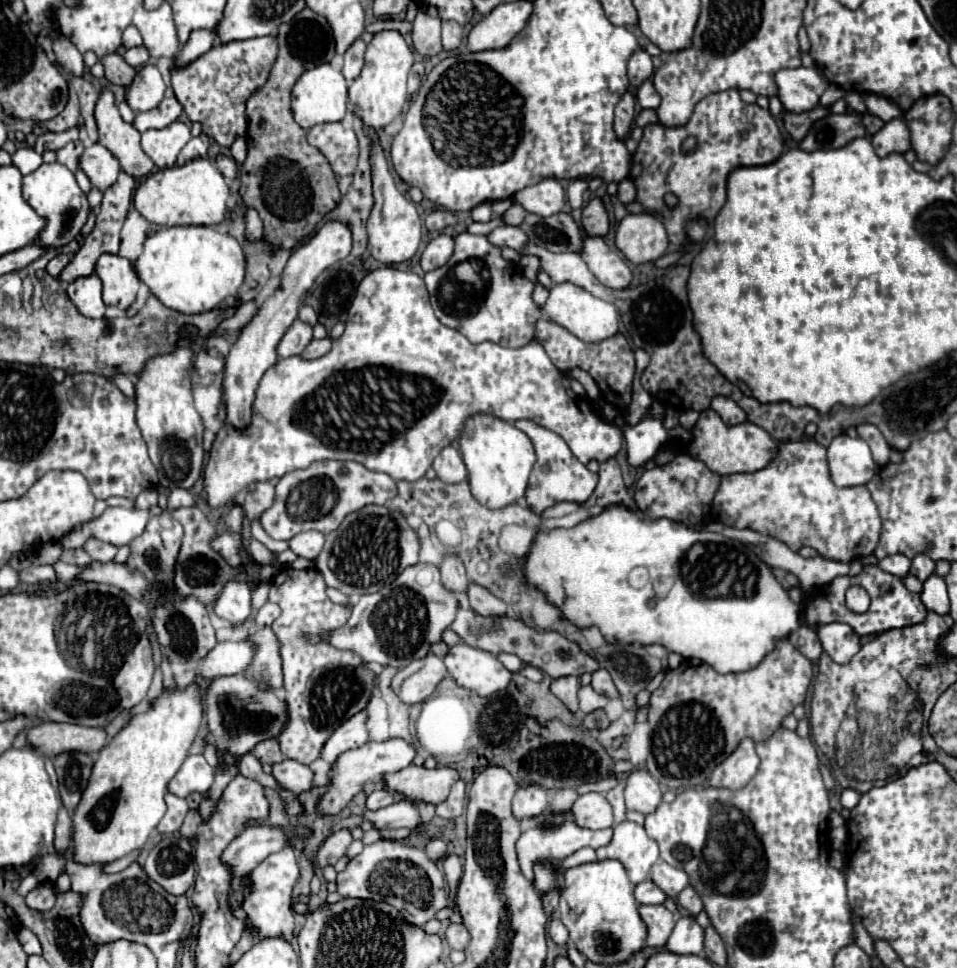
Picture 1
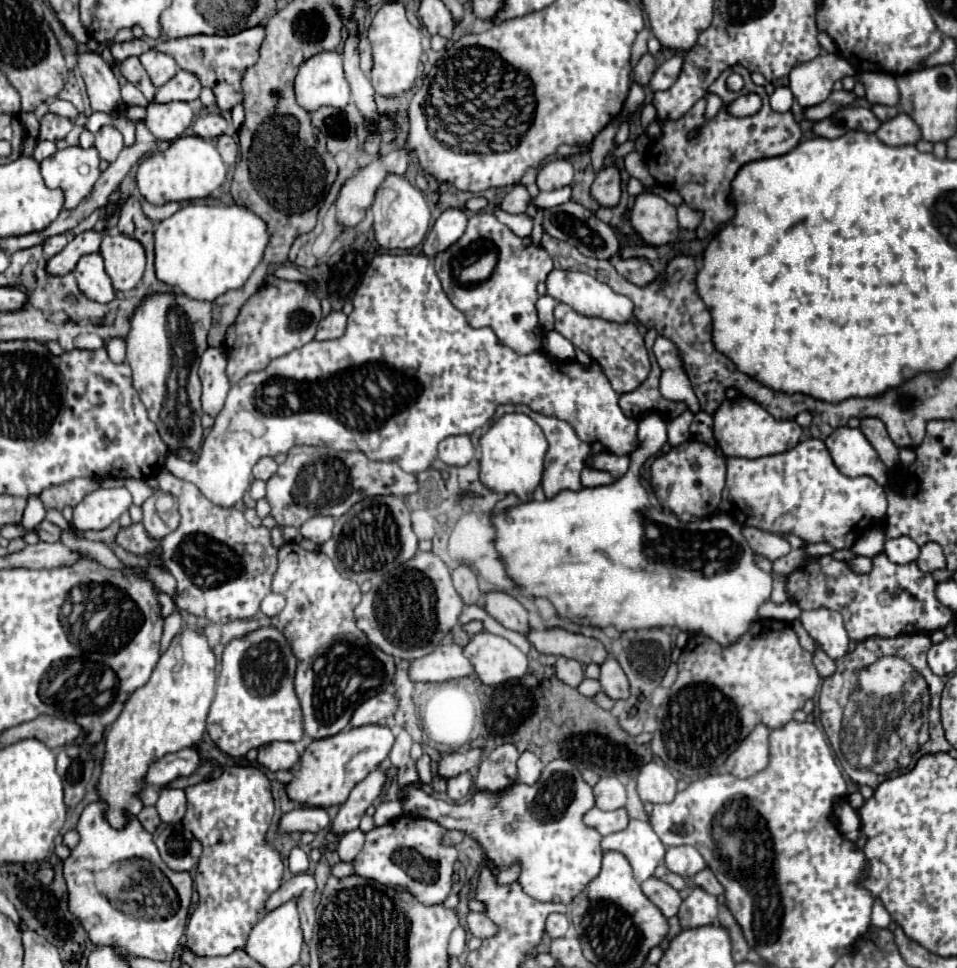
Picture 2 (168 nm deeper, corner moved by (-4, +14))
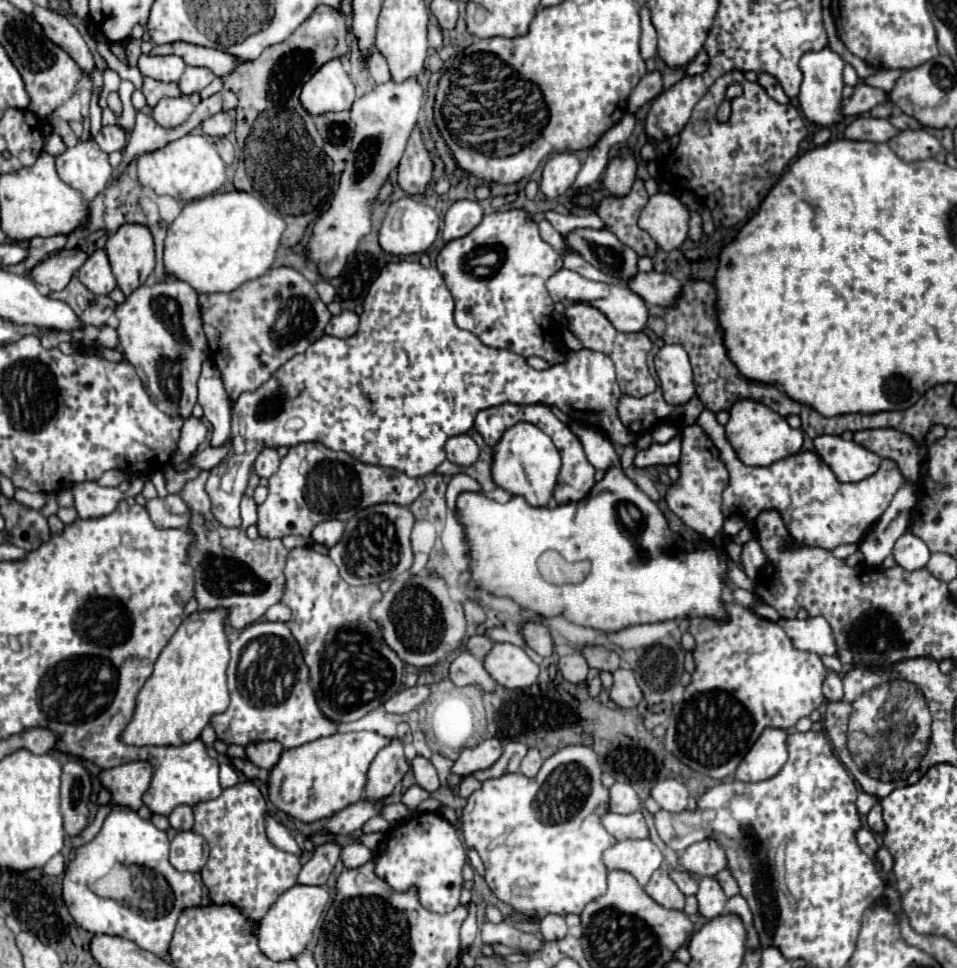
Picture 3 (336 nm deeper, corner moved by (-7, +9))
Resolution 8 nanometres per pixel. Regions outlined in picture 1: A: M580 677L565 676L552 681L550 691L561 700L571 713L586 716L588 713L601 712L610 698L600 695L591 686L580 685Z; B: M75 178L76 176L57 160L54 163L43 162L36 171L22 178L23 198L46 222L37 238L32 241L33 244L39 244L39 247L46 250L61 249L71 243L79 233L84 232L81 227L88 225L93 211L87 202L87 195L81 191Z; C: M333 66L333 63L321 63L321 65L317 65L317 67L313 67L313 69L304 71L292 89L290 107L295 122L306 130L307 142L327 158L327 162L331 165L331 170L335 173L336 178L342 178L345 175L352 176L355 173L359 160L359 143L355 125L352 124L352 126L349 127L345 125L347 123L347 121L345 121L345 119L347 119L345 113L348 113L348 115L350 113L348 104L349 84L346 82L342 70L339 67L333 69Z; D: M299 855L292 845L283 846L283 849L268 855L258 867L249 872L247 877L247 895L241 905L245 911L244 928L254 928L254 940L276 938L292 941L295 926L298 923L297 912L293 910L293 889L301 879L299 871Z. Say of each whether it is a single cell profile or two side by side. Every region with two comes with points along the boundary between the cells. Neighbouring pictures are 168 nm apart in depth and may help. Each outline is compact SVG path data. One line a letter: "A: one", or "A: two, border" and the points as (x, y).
A: two, border (581, 685), (576, 695), (579, 714)
B: one
C: two, border (344, 121), (341, 119), (321, 122), (306, 130)
D: one

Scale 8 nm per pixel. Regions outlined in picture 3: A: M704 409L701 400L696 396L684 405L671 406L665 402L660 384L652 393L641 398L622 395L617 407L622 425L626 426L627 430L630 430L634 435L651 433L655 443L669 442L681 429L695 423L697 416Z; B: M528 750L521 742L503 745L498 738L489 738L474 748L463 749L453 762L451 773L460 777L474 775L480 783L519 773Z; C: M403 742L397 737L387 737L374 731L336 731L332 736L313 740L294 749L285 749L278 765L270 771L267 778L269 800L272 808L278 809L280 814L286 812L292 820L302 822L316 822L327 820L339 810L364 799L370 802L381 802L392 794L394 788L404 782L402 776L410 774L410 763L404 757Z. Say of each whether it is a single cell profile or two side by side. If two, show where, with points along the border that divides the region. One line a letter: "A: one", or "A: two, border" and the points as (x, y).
A: two, border (679, 430), (672, 424), (662, 422), (652, 433)
B: two, border (503, 745), (496, 761), (488, 767), (476, 771), (474, 774)
C: two, border (391, 737), (388, 743), (369, 763), (363, 787), (363, 796)

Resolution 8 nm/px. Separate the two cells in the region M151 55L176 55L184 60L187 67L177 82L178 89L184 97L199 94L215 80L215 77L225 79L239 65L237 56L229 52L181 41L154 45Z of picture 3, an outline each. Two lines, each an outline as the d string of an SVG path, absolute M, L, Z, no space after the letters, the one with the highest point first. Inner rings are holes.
M181 41L154 45L151 55L176 55L182 58L187 66L207 68L215 74L215 77L223 79L233 73L239 65L237 56L229 52Z
M187 66L177 85L182 96L191 97L191 94L199 94L213 80L215 80L215 74L207 68Z

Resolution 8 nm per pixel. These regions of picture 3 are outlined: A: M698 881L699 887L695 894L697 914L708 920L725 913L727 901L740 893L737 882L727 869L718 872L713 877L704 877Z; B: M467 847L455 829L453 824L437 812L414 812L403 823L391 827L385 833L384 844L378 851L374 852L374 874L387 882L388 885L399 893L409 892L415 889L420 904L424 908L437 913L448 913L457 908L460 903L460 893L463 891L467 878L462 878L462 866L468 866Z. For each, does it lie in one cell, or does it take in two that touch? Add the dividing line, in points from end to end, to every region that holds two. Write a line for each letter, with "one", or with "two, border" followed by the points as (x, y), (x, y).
A: two, border (713, 876), (720, 888), (728, 899)
B: one

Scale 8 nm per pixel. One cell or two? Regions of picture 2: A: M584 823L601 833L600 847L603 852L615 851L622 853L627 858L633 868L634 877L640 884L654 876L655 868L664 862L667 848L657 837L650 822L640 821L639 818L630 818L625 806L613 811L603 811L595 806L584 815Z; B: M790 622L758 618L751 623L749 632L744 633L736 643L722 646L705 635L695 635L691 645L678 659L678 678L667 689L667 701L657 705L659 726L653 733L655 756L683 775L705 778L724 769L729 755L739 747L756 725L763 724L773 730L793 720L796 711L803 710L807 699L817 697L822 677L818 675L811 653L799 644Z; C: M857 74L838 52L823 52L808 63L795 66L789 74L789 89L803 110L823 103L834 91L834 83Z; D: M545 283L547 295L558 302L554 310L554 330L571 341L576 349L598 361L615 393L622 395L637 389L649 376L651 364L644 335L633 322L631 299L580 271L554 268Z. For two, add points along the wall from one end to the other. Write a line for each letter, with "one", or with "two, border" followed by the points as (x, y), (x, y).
A: two, border (630, 818), (627, 821), (627, 825), (621, 830), (602, 836)
B: one
C: one
D: two, border (558, 302), (564, 302), (582, 314), (598, 316), (612, 322), (632, 320)

